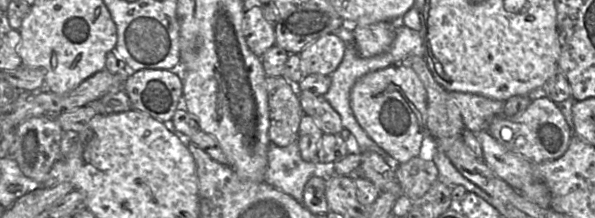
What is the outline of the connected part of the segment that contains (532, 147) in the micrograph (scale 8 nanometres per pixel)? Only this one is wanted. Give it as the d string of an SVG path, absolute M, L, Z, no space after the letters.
M545 96L532 100L520 115L494 115L488 125L488 131L509 152L535 163L560 158L567 151L571 141L571 132L564 115L557 104Z

